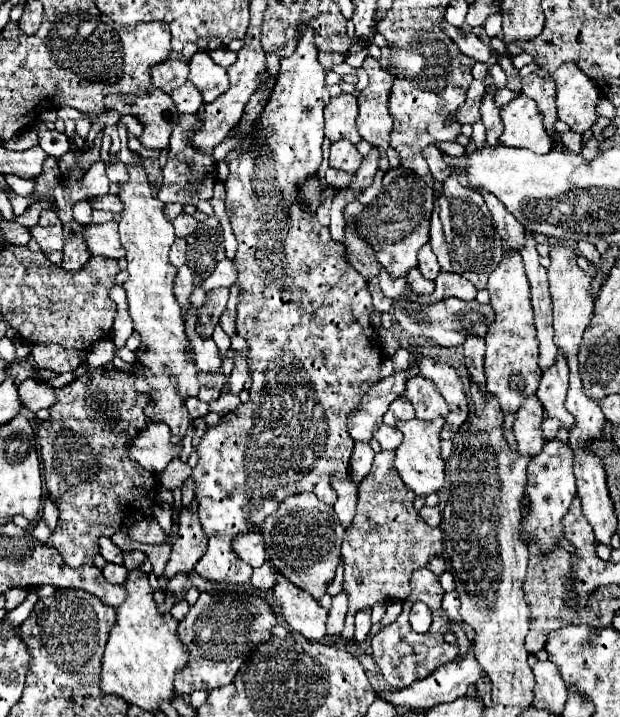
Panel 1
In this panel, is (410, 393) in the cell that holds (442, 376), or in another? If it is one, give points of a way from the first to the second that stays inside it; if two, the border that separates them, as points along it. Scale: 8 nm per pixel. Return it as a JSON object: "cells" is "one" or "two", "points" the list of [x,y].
{"cells":"two","points":[[419,375],[432,380],[434,387],[437,387],[437,390],[441,393],[442,399],[445,399],[445,402],[449,405],[450,412],[445,418]]}

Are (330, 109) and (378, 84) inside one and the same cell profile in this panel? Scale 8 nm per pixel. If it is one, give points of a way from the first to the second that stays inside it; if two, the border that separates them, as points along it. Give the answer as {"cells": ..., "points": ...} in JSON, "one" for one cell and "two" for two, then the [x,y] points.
{"cells":"two","points":[[357,96],[359,108],[359,113],[357,117],[357,129],[359,134],[361,134],[361,136],[363,137],[363,140]]}

